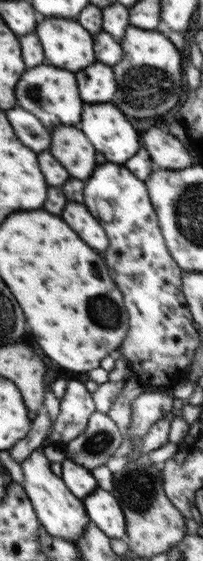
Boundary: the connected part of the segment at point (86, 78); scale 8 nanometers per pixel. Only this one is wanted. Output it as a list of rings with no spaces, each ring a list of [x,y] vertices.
[[[102,63],[82,69],[78,81],[82,81],[82,97],[86,97],[86,103],[108,103],[116,91],[112,69]]]

